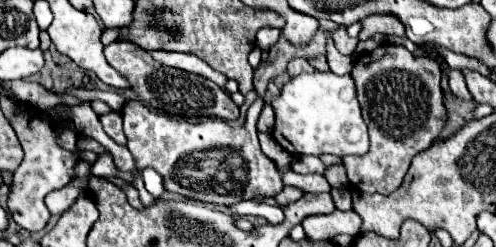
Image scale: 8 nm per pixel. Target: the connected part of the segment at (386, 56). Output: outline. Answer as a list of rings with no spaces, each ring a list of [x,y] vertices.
[[[386,44],[384,48],[376,48],[368,54],[356,58],[356,66],[350,74],[356,82],[358,100],[362,106],[362,118],[370,132],[370,150],[364,156],[346,156],[342,164],[348,174],[348,186],[366,192],[366,194],[392,194],[402,184],[412,158],[426,150],[442,132],[448,122],[448,110],[444,106],[444,94],[440,88],[440,70],[434,60],[416,58],[402,44]]]

